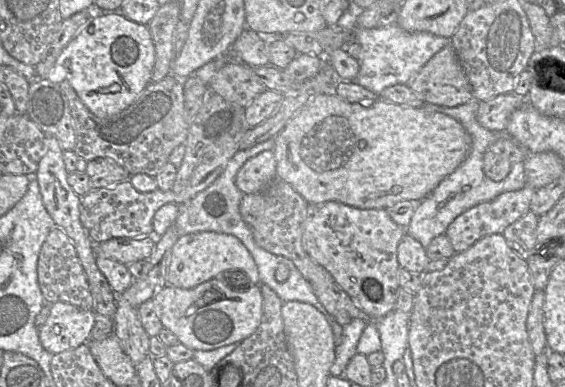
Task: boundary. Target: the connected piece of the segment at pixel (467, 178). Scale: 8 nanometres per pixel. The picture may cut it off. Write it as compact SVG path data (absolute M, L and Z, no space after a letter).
M472 99L471 101L465 104L456 107L444 107L431 103L426 103L422 107L417 107L422 108L424 110L440 112L454 118L455 120L462 124L462 126L465 128L465 130L469 133L471 137L470 151L465 161L455 171L453 171L451 174L445 177L426 198L421 200L419 203L416 203L414 214L406 229L407 233L411 235L414 239L419 241L424 248L426 248L430 244L433 238L441 234L445 234L446 229L450 225L450 223L466 210L480 203L493 200L502 193L509 191L517 191L526 186L523 161L515 163L511 167L508 175L501 181L493 181L485 175L483 171L483 157L486 150L490 145L492 145L497 140L503 137L510 136L508 135L507 131L492 131L481 126L476 118L478 107L479 101L477 101L476 99Z

